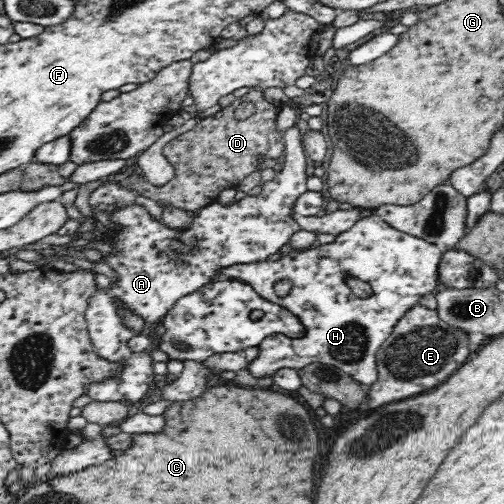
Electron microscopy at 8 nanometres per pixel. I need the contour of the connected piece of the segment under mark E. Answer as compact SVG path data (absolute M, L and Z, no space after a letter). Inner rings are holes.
M418 305L408 310L378 350L379 374L376 382L368 386L372 398L370 406L378 408L436 389L469 360L472 352L468 335L464 329L450 326L440 319L437 309Z

